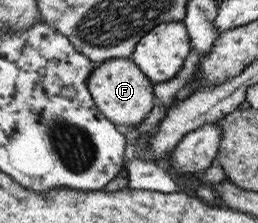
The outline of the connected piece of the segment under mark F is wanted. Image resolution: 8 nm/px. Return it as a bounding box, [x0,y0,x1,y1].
[88,57,157,131]

